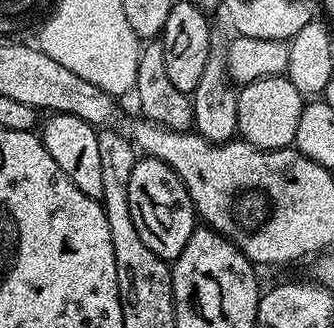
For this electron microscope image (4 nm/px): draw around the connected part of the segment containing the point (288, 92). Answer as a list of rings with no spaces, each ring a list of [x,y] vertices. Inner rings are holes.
[[[285,75],[263,77],[246,83],[237,93],[237,135],[244,142],[264,151],[293,147],[295,129],[299,127],[299,117],[306,102],[306,96],[301,95],[299,89],[295,89],[295,85],[291,85],[291,81]]]

